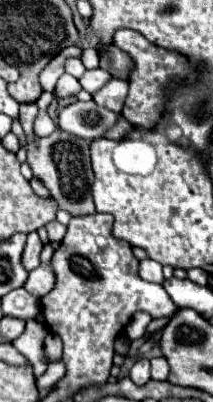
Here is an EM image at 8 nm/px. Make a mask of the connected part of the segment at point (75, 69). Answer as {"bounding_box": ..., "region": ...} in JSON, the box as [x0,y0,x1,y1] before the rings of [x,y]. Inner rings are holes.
{"bounding_box":[65,59,87,77],"region":[[[67,59],[67,63],[65,63],[65,71],[69,73],[69,75],[73,75],[73,77],[81,77],[87,69],[85,69],[85,65],[81,63],[81,59]]]}

